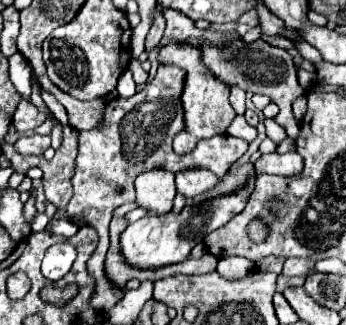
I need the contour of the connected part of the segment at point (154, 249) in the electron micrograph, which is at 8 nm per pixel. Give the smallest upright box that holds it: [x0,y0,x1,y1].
[120,172,258,268]

